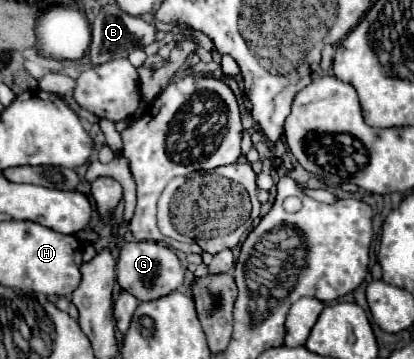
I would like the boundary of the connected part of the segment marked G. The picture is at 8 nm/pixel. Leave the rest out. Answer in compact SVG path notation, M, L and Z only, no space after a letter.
M133 241L125 243L119 251L119 263L117 263L117 283L121 289L129 291L139 301L155 301L161 299L179 287L183 287L183 273L181 263L177 255L155 241Z

